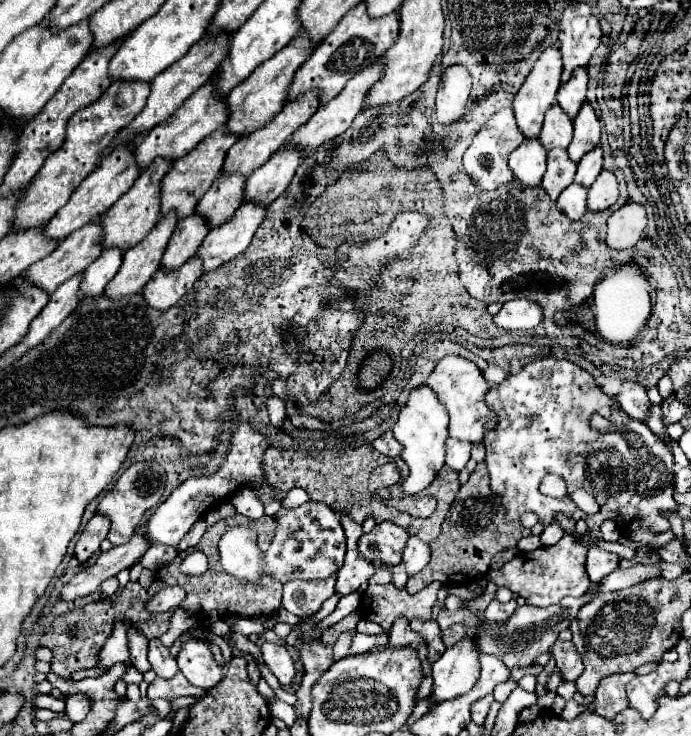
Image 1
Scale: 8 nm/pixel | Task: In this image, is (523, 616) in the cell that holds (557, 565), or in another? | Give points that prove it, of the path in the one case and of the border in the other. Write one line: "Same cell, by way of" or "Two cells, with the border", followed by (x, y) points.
Two cells, with the border (527, 604), (541, 608), (555, 605), (564, 597), (581, 597), (586, 591), (591, 589), (593, 584)

